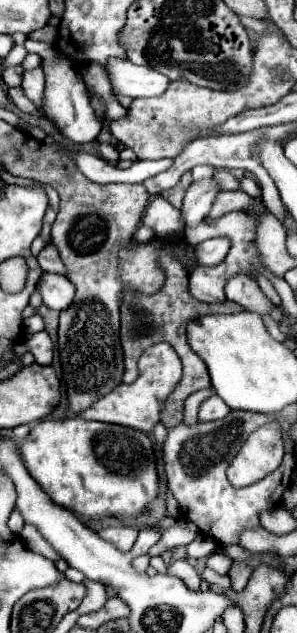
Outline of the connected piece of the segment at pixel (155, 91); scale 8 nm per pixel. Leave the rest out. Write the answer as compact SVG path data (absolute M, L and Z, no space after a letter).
M110 58L106 70L110 74L110 84L114 94L120 96L130 96L130 98L158 96L170 84L170 80L164 74L148 66L136 66L128 58Z

